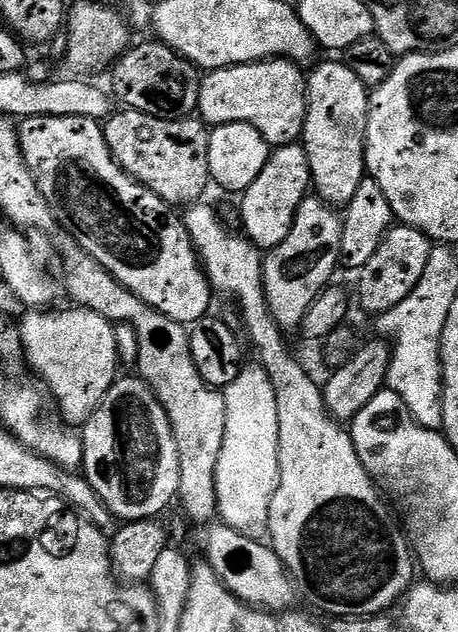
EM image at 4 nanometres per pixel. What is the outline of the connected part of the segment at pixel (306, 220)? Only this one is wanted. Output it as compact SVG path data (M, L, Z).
M308 197L296 209L292 229L288 237L280 241L262 260L262 284L268 301L268 309L276 325L283 332L297 332L301 328L308 309L319 295L331 286L334 270L339 270L340 237L343 216L330 204L317 197Z

